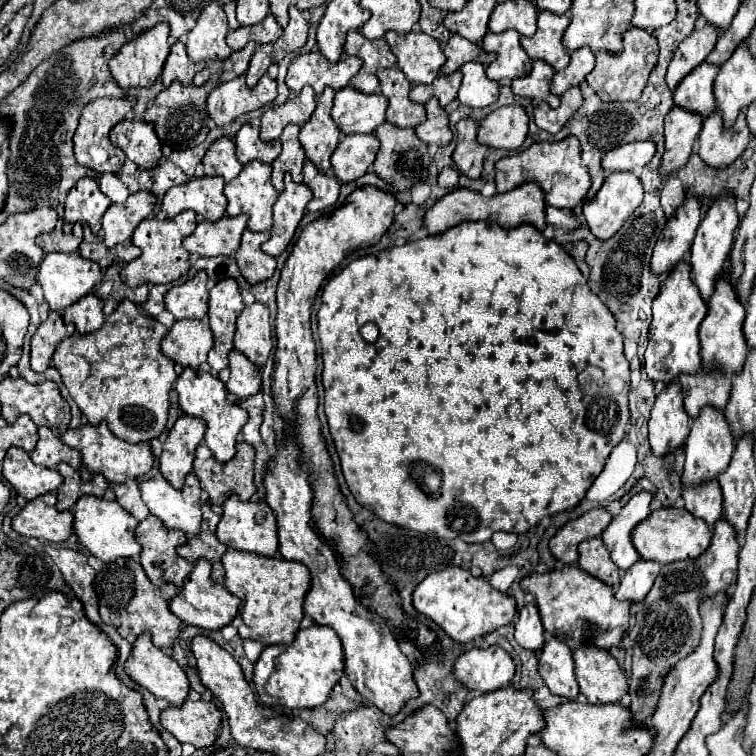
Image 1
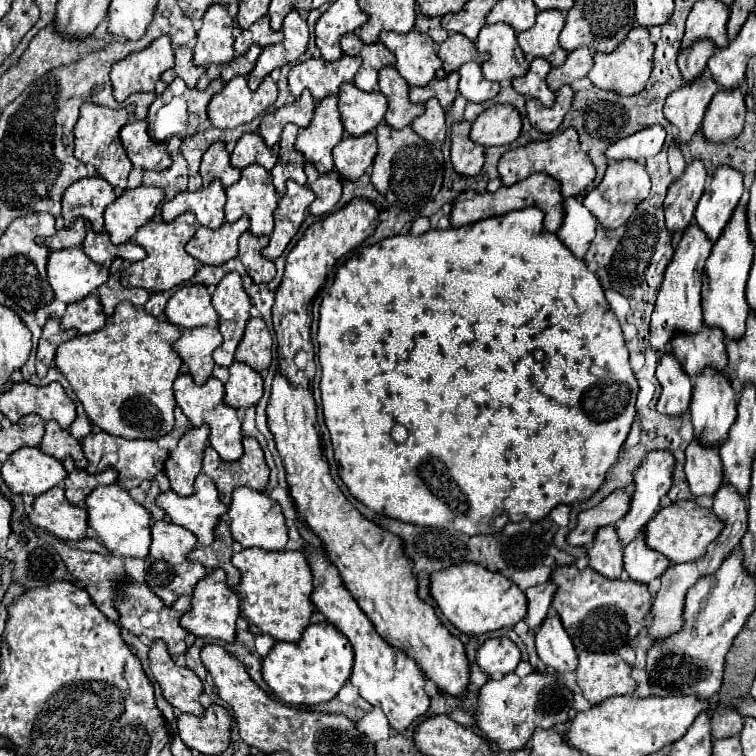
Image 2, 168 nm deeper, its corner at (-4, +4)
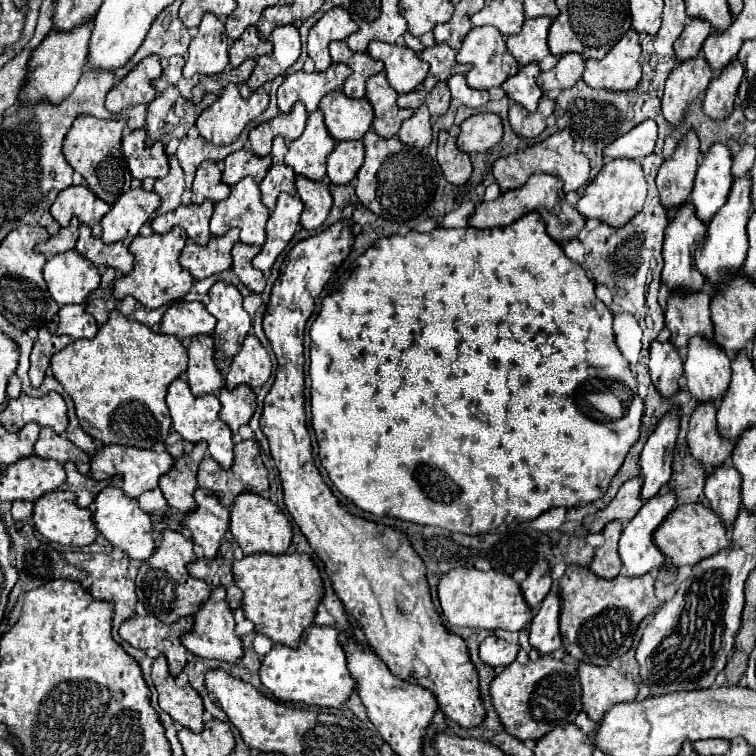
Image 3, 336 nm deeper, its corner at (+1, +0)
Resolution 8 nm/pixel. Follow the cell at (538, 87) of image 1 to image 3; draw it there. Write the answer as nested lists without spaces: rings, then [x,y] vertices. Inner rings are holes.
[[[527,64],[523,66],[515,76],[511,76],[509,80],[503,82],[503,90],[505,94],[519,102],[525,110],[535,112],[537,110],[537,102],[541,98],[541,90],[537,86],[537,76],[539,76],[539,66],[537,64]]]

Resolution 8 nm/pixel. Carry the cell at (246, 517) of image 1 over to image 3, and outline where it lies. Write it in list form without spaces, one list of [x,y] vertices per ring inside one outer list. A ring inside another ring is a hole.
[[[243,492],[235,498],[235,504],[231,508],[231,528],[229,530],[245,554],[257,554],[257,552],[285,554],[293,538],[291,522],[277,508],[277,504],[273,504],[271,500],[263,496],[251,494],[251,492]]]

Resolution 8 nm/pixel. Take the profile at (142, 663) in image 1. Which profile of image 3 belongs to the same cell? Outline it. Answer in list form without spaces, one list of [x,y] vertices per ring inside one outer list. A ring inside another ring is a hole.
[[[159,656],[153,662],[151,678],[153,678],[153,686],[159,692],[161,710],[165,710],[183,728],[189,728],[191,732],[203,732],[205,710],[201,696],[189,684],[185,688],[179,688],[175,684],[175,678],[169,672],[165,656]]]

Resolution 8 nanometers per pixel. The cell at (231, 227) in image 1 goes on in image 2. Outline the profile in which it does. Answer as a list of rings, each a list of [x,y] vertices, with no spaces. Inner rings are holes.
[[[242,216],[236,222],[224,222],[220,228],[210,230],[200,226],[198,232],[190,238],[186,244],[186,252],[200,260],[202,264],[220,266],[238,254],[238,238],[248,230],[250,220],[248,216]]]

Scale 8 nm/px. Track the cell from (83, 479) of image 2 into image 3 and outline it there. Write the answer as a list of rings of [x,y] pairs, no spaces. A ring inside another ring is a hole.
[[[71,462],[65,464],[65,472],[67,472],[67,480],[65,480],[65,484],[63,484],[61,488],[63,488],[63,490],[71,490],[71,492],[77,496],[79,508],[87,508],[87,506],[95,500],[95,496],[97,496],[103,488],[111,486],[111,482],[113,482],[113,480],[97,482],[97,480],[93,480],[93,478],[89,478],[89,476],[83,476],[83,474],[79,474],[79,470],[75,468],[75,464],[71,464]]]

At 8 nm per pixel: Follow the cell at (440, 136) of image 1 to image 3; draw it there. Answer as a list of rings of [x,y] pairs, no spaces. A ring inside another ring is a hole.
[[[421,106],[409,120],[405,120],[397,132],[399,140],[413,148],[427,148],[431,144],[431,122],[429,122],[429,110],[427,106]]]

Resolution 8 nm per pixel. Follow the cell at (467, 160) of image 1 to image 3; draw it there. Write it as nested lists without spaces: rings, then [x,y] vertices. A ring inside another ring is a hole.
[[[439,132],[437,138],[437,162],[443,170],[443,176],[447,182],[461,186],[469,180],[471,176],[471,160],[469,154],[463,154],[455,146],[455,138],[449,132]]]

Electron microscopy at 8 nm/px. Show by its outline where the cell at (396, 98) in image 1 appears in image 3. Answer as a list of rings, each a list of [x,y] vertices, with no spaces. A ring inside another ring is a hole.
[[[385,72],[371,76],[365,84],[365,98],[375,110],[373,130],[383,138],[393,138],[403,120],[413,116],[413,110],[401,110],[397,106],[397,92],[389,86]]]

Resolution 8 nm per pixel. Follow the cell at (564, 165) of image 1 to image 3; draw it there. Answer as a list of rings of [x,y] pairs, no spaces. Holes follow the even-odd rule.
[[[559,130],[553,136],[545,138],[543,142],[525,148],[523,152],[515,152],[515,154],[509,154],[505,158],[497,158],[493,162],[491,172],[493,172],[501,192],[523,186],[527,182],[527,178],[531,174],[537,174],[537,172],[545,172],[545,174],[553,174],[553,176],[561,178],[563,190],[571,192],[571,190],[579,190],[579,188],[587,186],[587,182],[589,182],[589,158],[583,152],[575,150],[575,142],[567,130]]]

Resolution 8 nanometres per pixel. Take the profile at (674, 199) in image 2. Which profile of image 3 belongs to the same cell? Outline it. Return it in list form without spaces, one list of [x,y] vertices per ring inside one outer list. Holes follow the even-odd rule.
[[[689,130],[657,172],[657,190],[665,208],[675,208],[689,198],[699,166],[699,138]]]

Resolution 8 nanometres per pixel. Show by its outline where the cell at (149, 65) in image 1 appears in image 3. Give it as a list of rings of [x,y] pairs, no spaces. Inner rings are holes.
[[[147,56],[141,60],[109,94],[105,100],[105,108],[113,114],[135,106],[135,104],[149,104],[157,96],[151,80],[161,76],[159,56]]]

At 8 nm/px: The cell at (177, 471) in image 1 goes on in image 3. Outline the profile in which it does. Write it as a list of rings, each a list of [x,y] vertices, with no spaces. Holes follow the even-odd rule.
[[[203,442],[191,446],[179,460],[175,460],[175,466],[159,480],[159,488],[167,504],[181,514],[195,510],[193,492],[197,490],[197,468],[205,456],[205,450],[207,444]]]

